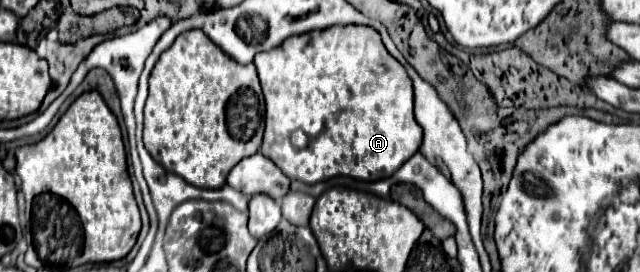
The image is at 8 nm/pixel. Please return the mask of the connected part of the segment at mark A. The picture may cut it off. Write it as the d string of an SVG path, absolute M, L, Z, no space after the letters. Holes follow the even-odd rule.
M332 26L284 40L270 52L260 52L254 58L260 86L266 102L266 130L262 140L262 154L270 158L290 180L318 184L334 176L350 176L356 180L382 180L392 176L412 154L418 152L422 130L412 112L412 80L404 66L388 54L380 34L368 26ZM348 114L346 142L336 140L332 124L340 124Z

